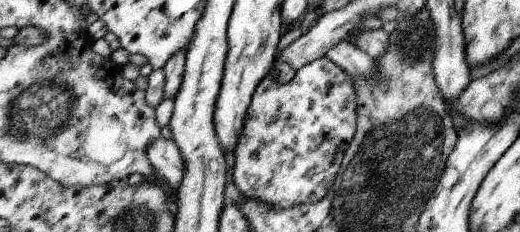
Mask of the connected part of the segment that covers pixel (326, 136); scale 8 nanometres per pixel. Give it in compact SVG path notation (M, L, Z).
M327 56L302 66L285 84L278 82L273 68L256 87L247 108L243 131L233 150L235 164L230 170L233 182L246 199L278 210L320 202L333 188L345 150L356 129L357 100L353 80Z

